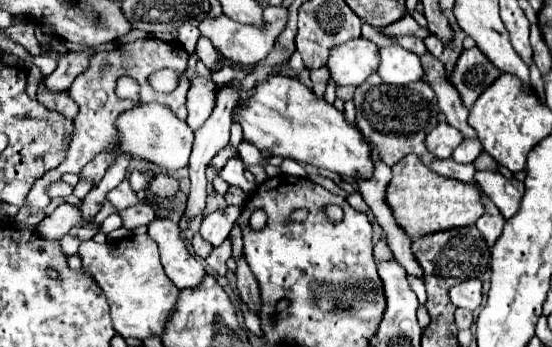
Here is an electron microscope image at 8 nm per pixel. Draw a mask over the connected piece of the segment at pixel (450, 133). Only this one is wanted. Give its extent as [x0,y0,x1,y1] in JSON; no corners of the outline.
[425,123,463,159]

